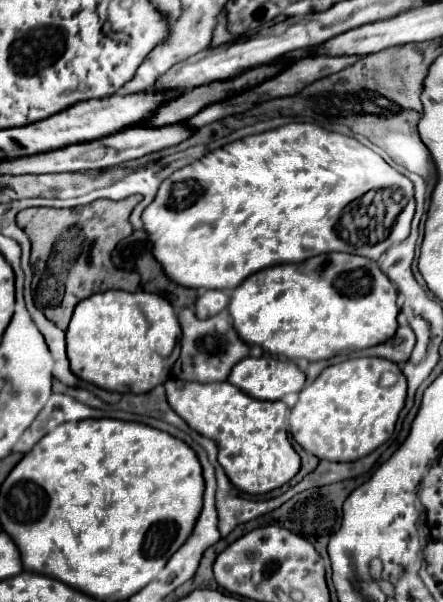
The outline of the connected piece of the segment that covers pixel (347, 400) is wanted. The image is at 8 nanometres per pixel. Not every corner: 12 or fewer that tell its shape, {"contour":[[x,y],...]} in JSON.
{"contour":[[376,357],[326,367],[290,409],[318,459],[390,439],[406,377]]}

